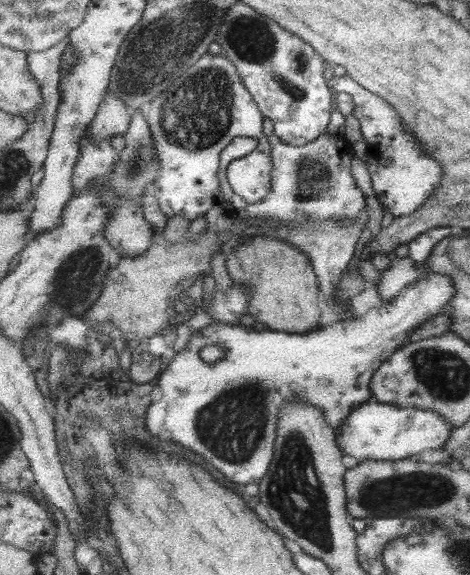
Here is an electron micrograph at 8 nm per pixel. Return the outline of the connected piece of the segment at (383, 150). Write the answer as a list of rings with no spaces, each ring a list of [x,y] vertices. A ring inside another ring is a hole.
[[[349,74],[329,76],[328,83],[335,92],[348,93],[354,103],[353,115],[360,123],[361,133],[368,143],[368,170],[373,187],[380,201],[392,215],[411,214],[416,208],[422,208],[424,201],[443,178],[440,165],[420,147],[417,138],[403,129],[401,114],[383,97],[369,91]],[[423,151],[423,153],[421,153]]]

